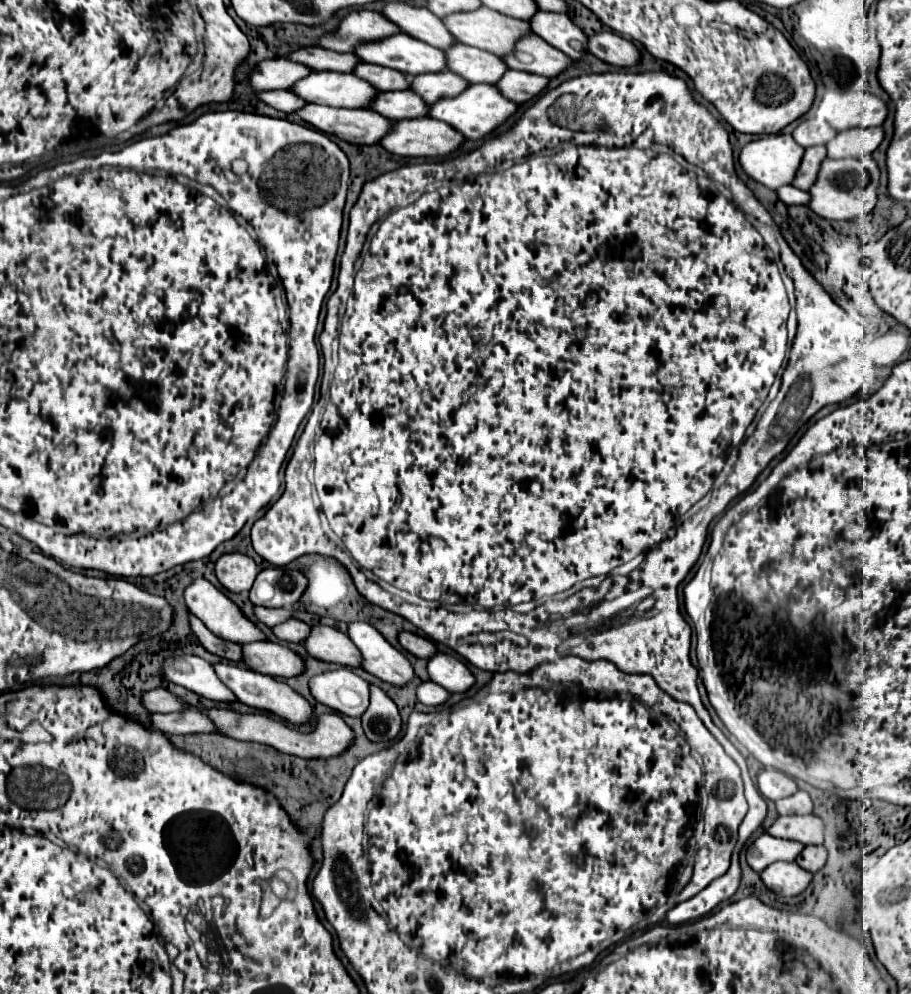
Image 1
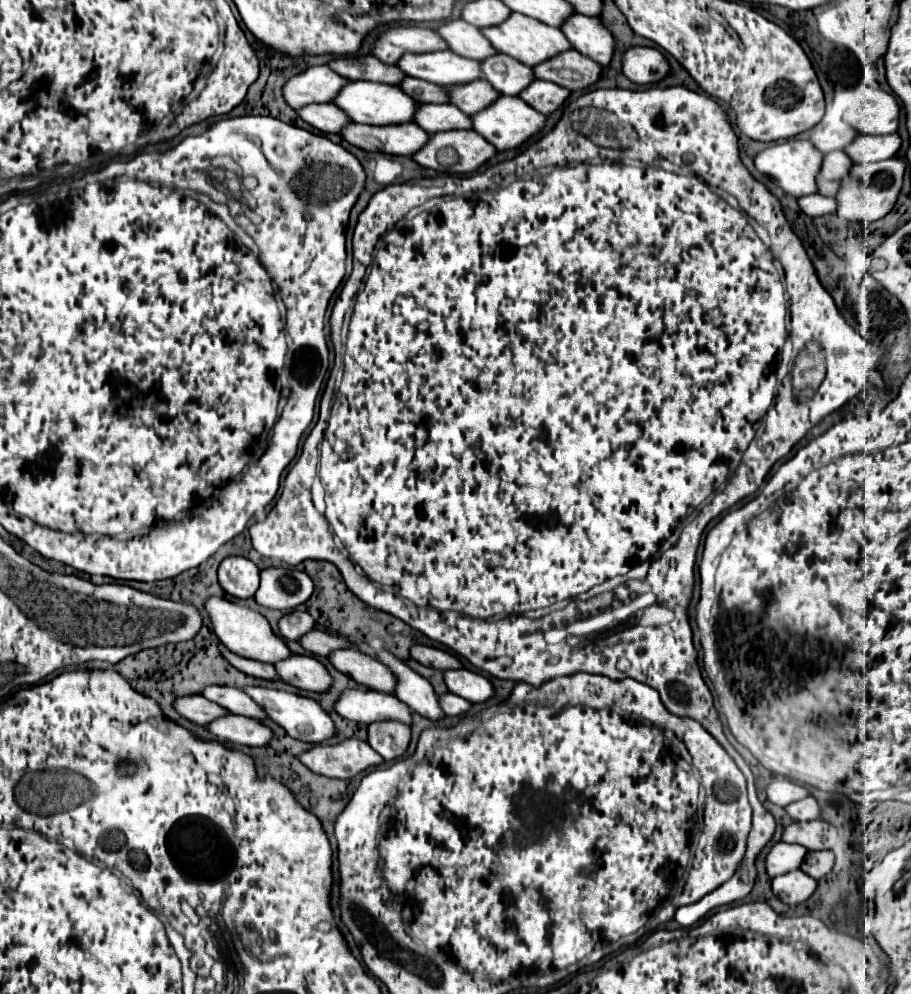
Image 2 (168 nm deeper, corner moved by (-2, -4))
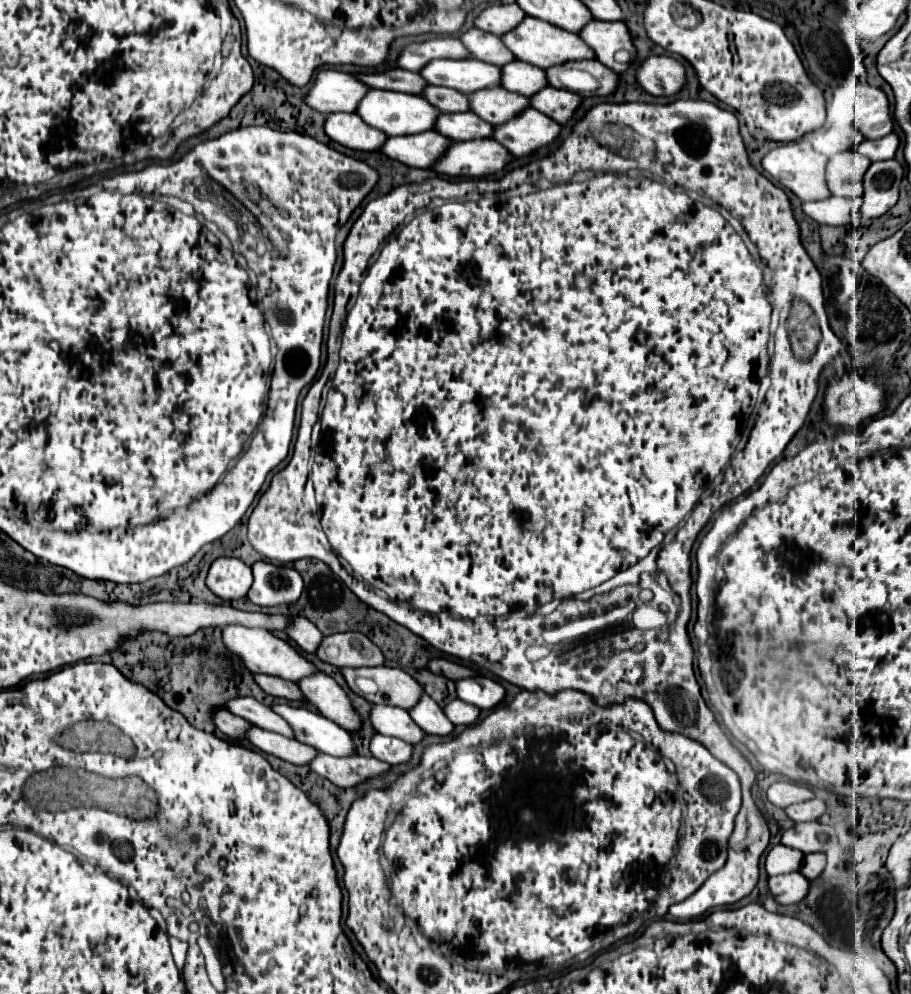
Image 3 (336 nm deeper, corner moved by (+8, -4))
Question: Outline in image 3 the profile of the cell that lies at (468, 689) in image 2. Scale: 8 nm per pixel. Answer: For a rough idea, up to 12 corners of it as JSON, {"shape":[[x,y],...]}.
{"shape":[[487,676],[457,684],[463,702],[491,710],[505,688]]}

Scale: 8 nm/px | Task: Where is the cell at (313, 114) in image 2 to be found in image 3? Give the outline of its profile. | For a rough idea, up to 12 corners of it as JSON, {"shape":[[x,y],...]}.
{"shape":[[329,114],[325,132],[351,148],[377,152],[387,134],[359,114]]}

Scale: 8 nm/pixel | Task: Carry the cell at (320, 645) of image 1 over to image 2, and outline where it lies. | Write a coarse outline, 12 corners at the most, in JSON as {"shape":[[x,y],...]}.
{"shape":[[357,648],[327,658],[357,684],[391,694],[387,668]]}

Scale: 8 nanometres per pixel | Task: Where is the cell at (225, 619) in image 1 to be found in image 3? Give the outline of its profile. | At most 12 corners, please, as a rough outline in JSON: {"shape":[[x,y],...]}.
{"shape":[[241,624],[223,642],[253,674],[299,682],[319,670],[289,642]]}

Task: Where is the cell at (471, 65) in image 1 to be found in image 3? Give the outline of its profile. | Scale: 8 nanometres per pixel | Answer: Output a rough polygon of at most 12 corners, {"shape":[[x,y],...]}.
{"shape":[[521,60],[503,68],[501,84],[523,96],[549,86],[545,70]]}

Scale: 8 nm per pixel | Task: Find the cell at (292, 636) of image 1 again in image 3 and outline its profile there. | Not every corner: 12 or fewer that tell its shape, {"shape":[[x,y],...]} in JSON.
{"shape":[[361,632],[325,636],[317,656],[337,668],[381,666]]}

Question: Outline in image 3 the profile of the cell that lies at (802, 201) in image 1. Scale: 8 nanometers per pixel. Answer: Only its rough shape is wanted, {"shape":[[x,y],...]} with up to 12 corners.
{"shape":[[862,196],[805,202],[803,212],[827,226],[861,226]]}

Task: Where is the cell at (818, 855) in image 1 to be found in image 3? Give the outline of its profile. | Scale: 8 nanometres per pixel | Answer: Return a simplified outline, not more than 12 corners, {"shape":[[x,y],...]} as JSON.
{"shape":[[807,854],[801,864],[805,878],[815,880],[825,868],[825,854]]}

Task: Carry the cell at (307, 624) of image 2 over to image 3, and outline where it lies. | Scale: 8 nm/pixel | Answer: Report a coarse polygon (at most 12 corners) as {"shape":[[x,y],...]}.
{"shape":[[293,618],[287,634],[315,654],[323,634],[307,618]]}

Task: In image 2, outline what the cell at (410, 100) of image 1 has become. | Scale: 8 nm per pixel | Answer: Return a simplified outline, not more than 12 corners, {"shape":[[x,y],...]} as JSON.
{"shape":[[417,104],[413,122],[429,134],[471,128],[451,104]]}

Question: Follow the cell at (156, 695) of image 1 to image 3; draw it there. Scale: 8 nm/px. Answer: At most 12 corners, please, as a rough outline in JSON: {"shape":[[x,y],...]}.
{"shape":[[227,712],[213,714],[215,726],[233,740],[245,738],[247,720]]}

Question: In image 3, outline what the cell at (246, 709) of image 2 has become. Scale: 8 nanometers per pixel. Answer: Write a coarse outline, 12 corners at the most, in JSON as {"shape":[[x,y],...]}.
{"shape":[[235,698],[227,710],[251,724],[293,738],[293,728],[255,698]]}

